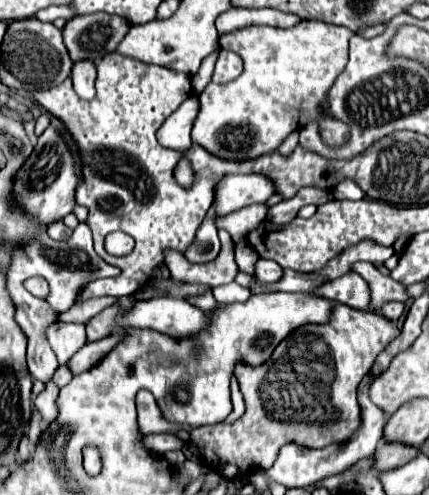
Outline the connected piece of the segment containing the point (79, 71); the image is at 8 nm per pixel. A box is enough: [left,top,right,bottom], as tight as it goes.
[73,60,95,100]

